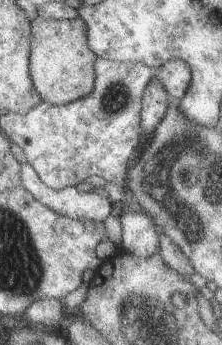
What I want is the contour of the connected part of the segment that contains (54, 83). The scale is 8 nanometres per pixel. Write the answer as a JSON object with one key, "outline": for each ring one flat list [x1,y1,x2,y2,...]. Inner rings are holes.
{"outline":[[36,16,31,21,29,72,34,89,44,102,55,106,86,97,95,84,94,64,97,55,88,47,86,24,81,18,55,20]]}

